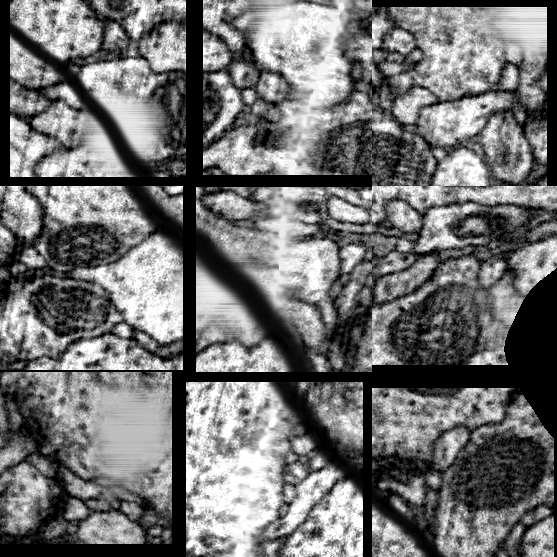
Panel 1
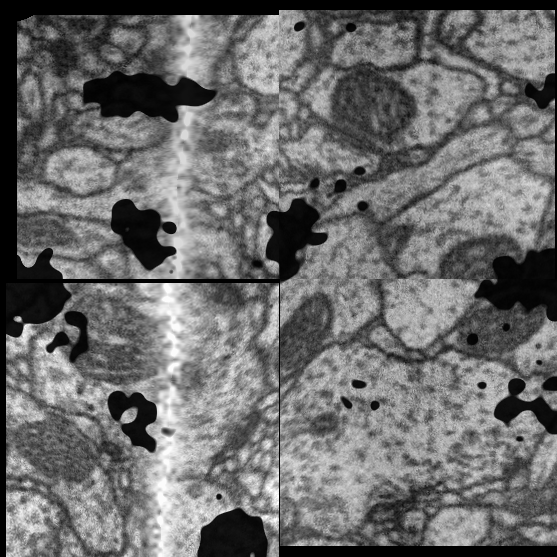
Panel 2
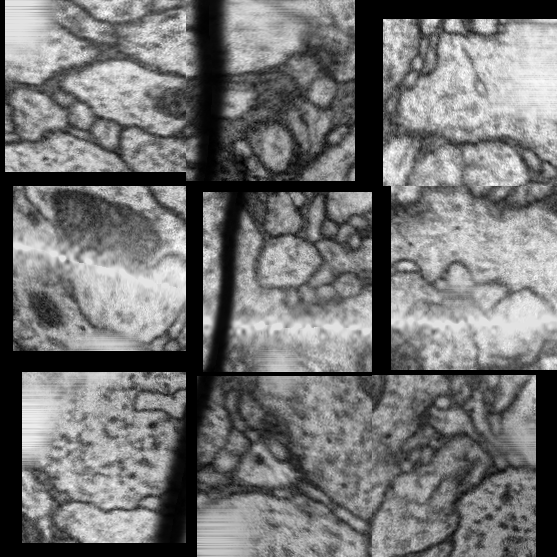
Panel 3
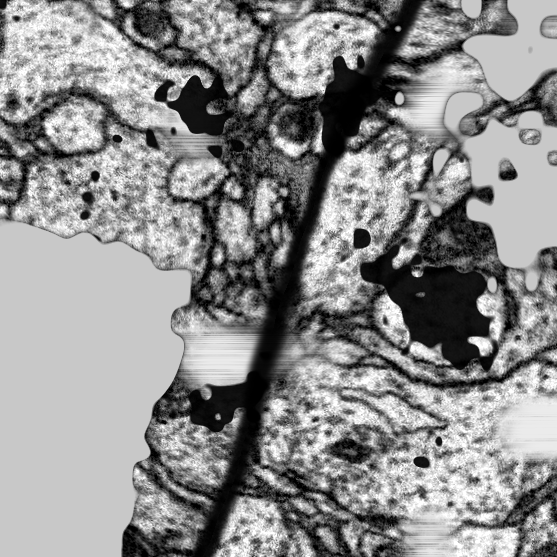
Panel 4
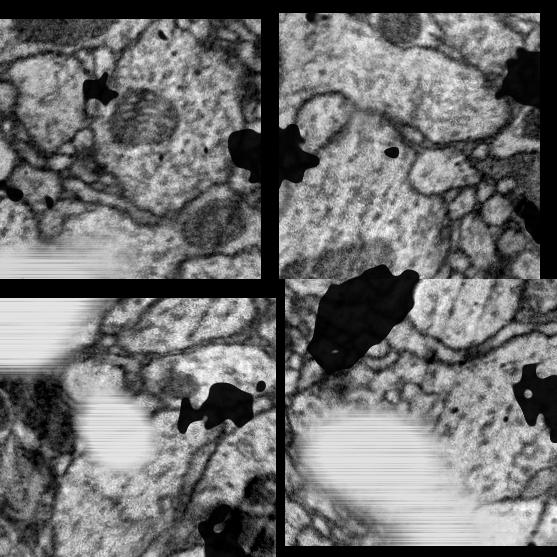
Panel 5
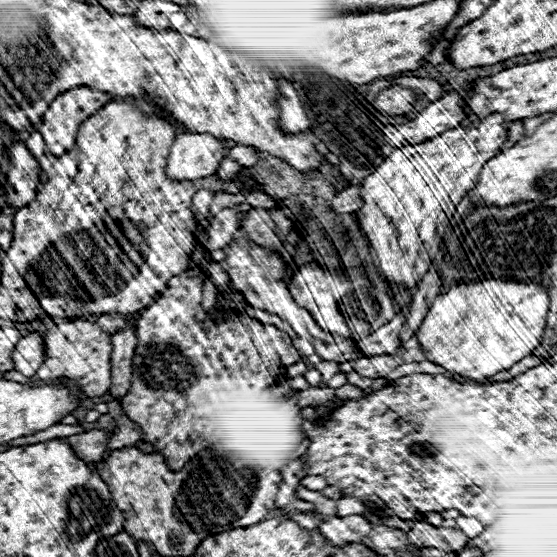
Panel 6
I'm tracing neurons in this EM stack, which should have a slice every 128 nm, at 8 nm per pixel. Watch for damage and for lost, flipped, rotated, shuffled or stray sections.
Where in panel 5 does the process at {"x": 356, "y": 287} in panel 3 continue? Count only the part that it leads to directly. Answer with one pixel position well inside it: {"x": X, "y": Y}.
{"x": 458, "y": 261}

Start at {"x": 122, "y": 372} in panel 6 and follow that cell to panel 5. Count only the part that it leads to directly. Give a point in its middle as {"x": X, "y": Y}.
{"x": 104, "y": 61}

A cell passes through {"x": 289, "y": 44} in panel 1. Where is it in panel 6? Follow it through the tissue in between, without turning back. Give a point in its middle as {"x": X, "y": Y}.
{"x": 357, "y": 49}

